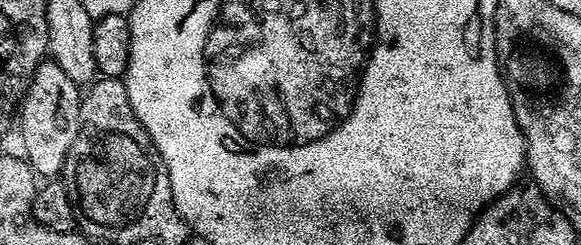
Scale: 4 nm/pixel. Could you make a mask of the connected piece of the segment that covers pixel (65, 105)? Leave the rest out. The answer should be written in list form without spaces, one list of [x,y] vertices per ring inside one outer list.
[[[45,59],[32,73],[27,91],[18,111],[23,156],[34,173],[41,178],[55,178],[64,168],[65,157],[77,138],[80,119],[80,87],[58,67],[56,61]]]

